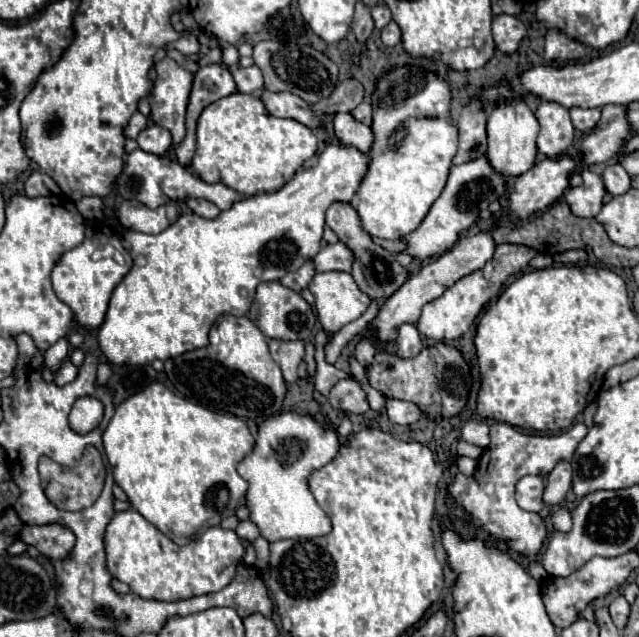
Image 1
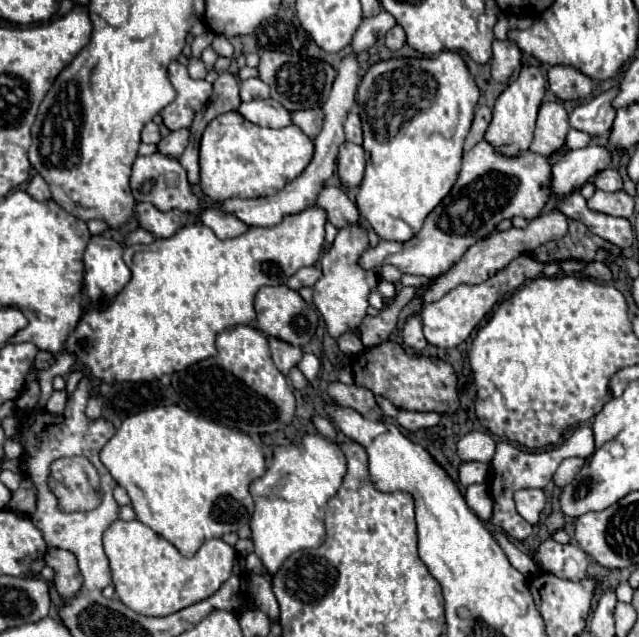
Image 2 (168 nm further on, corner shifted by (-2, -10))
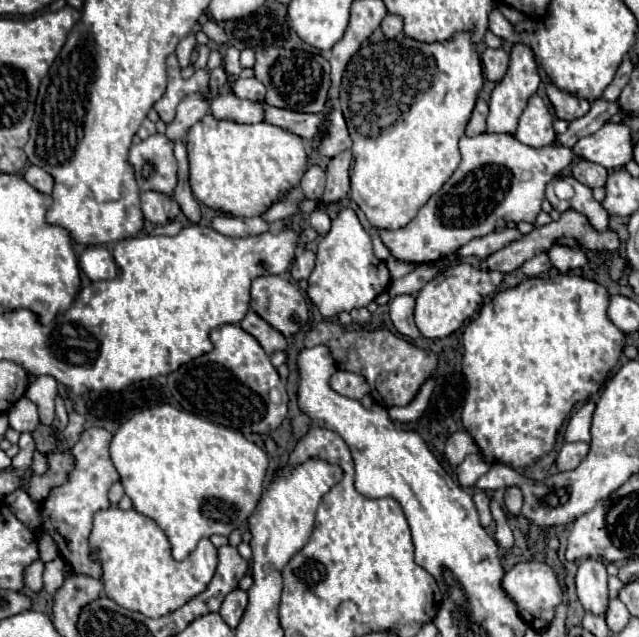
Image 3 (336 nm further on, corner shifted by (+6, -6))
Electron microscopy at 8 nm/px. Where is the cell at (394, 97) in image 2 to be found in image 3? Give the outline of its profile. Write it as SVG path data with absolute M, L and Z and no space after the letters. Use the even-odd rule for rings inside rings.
M456 33L452 39L448 41L442 41L442 43L420 43L420 41L414 41L414 39L402 39L402 41L396 41L396 39L388 39L388 41L382 41L382 43L366 43L360 47L360 51L350 59L348 63L348 69L344 73L344 79L342 79L342 89L340 89L340 107L344 111L344 119L348 123L348 131L350 131L350 137L352 137L352 155L354 155L354 167L352 167L352 173L350 173L350 183L352 183L352 189L350 189L350 199L364 211L366 219L370 221L372 227L376 229L400 229L404 225L408 225L414 215L418 213L418 209L436 193L440 191L440 187L450 179L450 175L456 171L458 163L460 163L460 151L456 149L458 147L458 139L464 135L464 129L466 129L466 123L470 119L470 113L474 109L474 103L478 99L478 91L482 89L482 65L480 65L480 57L474 49L474 43L470 41L470 35L468 33Z

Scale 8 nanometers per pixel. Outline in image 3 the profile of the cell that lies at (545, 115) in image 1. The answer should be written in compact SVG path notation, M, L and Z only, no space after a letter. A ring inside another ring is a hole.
M538 95L530 97L528 107L524 109L520 117L514 137L520 143L530 145L530 147L544 147L544 145L554 143L556 131L552 127L552 113L548 105L544 103L544 99L540 99Z

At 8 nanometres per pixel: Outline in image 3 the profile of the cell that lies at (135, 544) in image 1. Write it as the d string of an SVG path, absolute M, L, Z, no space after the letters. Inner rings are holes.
M110 507L98 511L94 515L90 545L98 549L98 559L104 569L102 579L106 595L120 607L138 611L152 619L176 611L186 601L202 593L208 587L218 563L218 549L210 543L210 539L200 539L198 547L184 561L176 561L164 531L152 519L134 509L122 511L118 507Z

